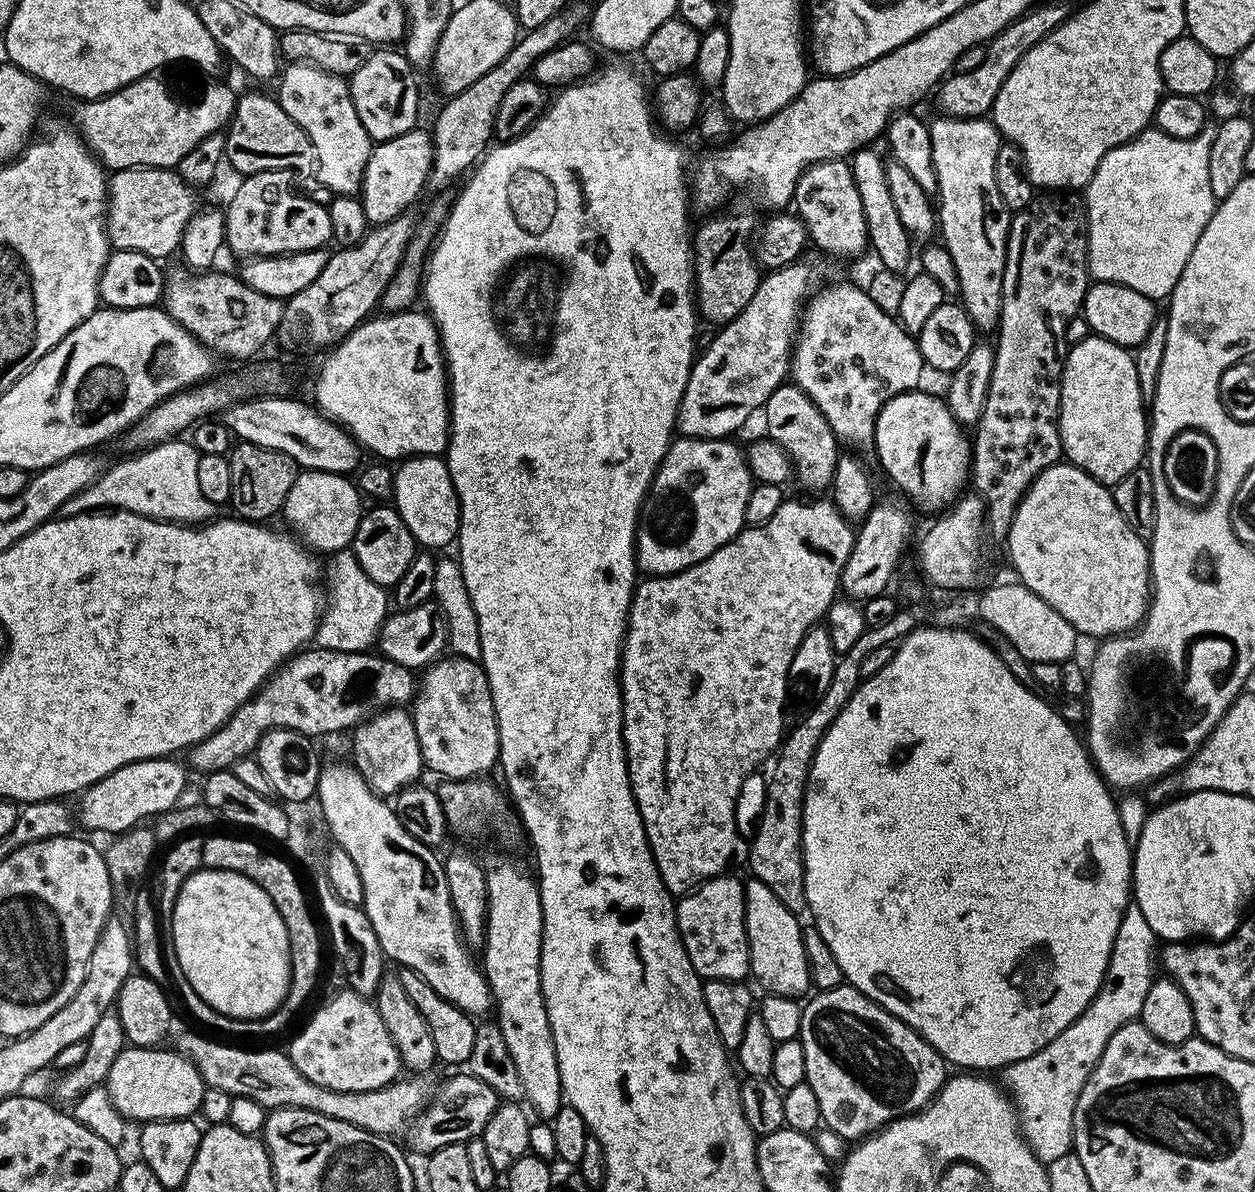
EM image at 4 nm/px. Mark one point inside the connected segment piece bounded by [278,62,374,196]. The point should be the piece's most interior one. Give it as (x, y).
(320, 103)

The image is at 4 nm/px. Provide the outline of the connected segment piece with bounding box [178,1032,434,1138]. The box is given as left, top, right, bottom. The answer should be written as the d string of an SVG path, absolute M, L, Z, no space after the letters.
M184 1032L180 1036L179 1051L196 1063L208 1088L217 1088L230 1096L254 1098L264 1108L305 1108L318 1114L326 1114L326 1118L334 1118L342 1122L350 1122L367 1132L389 1138L399 1137L399 1132L409 1127L416 1117L428 1107L434 1087L420 1074L412 1074L405 1078L397 1078L391 1084L378 1090L365 1092L339 1092L326 1086L318 1086L318 1082L310 1082L298 1066L288 1057L287 1051L276 1048L260 1048L264 1046L244 1046L235 1048L232 1044L219 1044L216 1040L207 1040L196 1032Z

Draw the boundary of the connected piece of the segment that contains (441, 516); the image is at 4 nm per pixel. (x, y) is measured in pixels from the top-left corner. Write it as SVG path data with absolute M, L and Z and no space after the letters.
M440 456L407 457L395 469L393 476L394 507L416 542L428 550L442 550L451 545L460 531L460 503L447 461Z

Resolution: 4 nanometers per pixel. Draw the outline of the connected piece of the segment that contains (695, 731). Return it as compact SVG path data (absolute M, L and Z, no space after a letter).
M788 498L778 506L778 510L774 510L774 514L765 524L745 527L744 531L736 535L729 544L723 544L718 550L714 550L714 554L710 554L710 558L706 558L686 570L675 572L673 576L648 576L637 583L636 592L632 596L632 605L628 611L628 630L624 633L624 650L620 662L620 695L624 698L624 750L628 754L628 777L632 783L632 793L636 799L640 817L644 819L648 844L652 847L652 857L669 892L673 894L687 893L690 886L710 880L713 876L721 875L727 869L724 867L731 862L732 855L736 852L736 799L739 798L740 791L744 788L744 779L751 774L752 768L758 767L764 759L767 761L780 747L781 739L786 732L786 724L784 728L784 699L788 696L788 684L790 685L788 671L790 670L791 659L794 658L795 651L798 650L805 632L827 617L828 607L832 605L833 600L837 599L838 593L841 591L840 575L846 566L846 558L850 558L850 550L855 541L856 532L853 525L836 509L836 505L832 503L831 499L792 500L792 498Z

